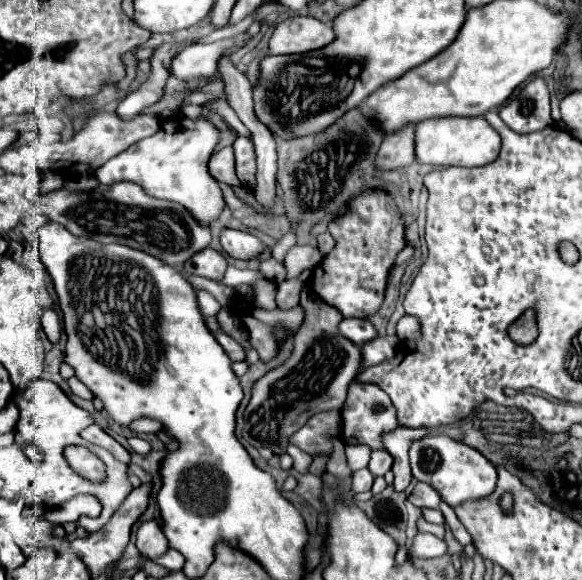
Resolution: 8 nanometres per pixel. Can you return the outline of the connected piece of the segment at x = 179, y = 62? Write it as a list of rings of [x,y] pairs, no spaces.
[[[240,33],[210,45],[190,45],[174,59],[172,73],[184,81],[192,81],[196,77],[210,77],[218,67],[218,59],[240,51],[246,43],[248,35]]]

